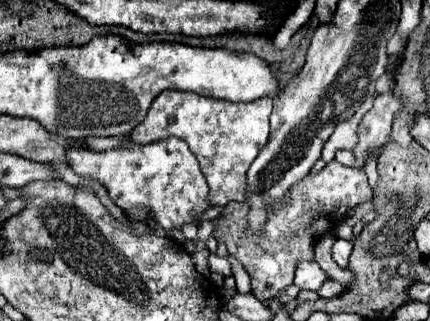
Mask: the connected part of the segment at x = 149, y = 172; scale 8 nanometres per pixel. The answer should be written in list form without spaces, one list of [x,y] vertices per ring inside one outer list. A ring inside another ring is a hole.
[[[167,138],[147,146],[133,144],[131,148],[113,148],[107,152],[83,148],[69,150],[69,166],[79,176],[101,180],[119,208],[129,210],[133,206],[147,206],[165,232],[181,228],[185,222],[197,222],[199,214],[211,206],[207,200],[209,188],[199,162],[189,146],[179,138]]]

